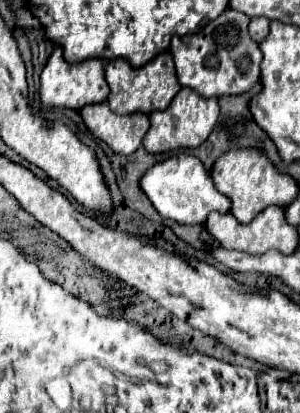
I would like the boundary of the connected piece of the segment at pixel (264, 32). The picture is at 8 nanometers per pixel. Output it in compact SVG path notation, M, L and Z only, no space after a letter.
M256 17L256 19L250 21L250 35L252 35L252 39L254 39L256 43L264 41L264 39L268 37L268 33L270 33L270 19L266 19L266 17Z

